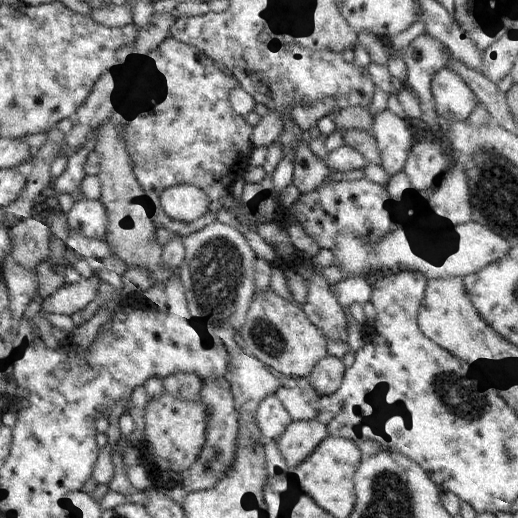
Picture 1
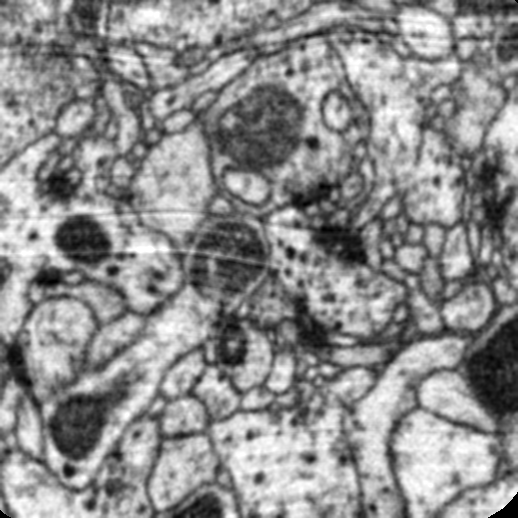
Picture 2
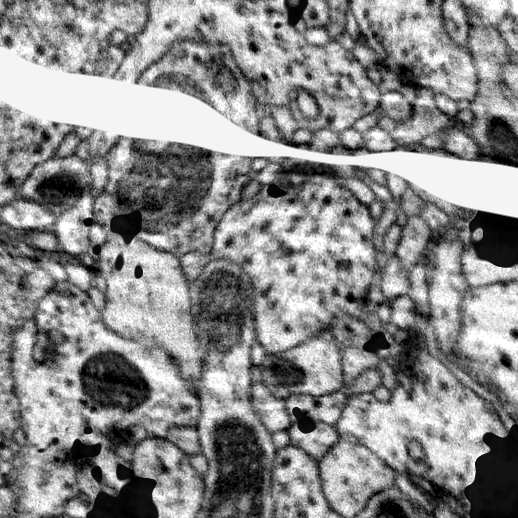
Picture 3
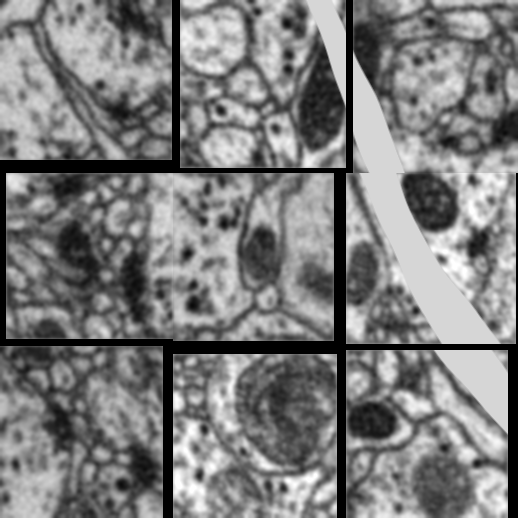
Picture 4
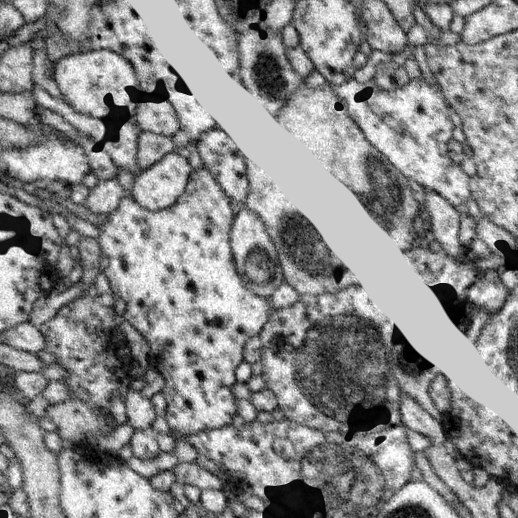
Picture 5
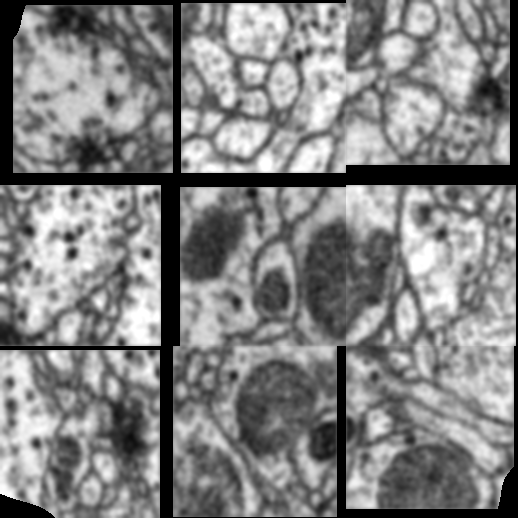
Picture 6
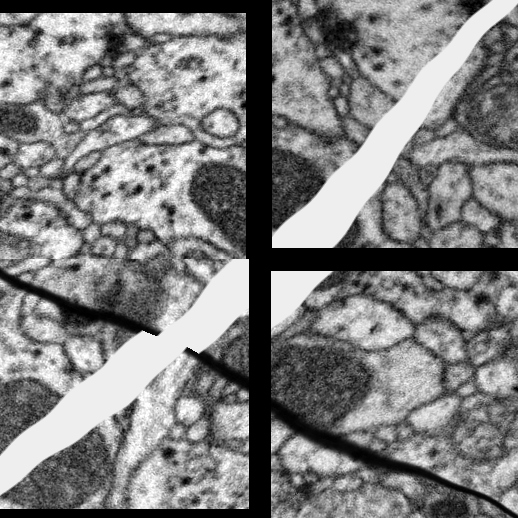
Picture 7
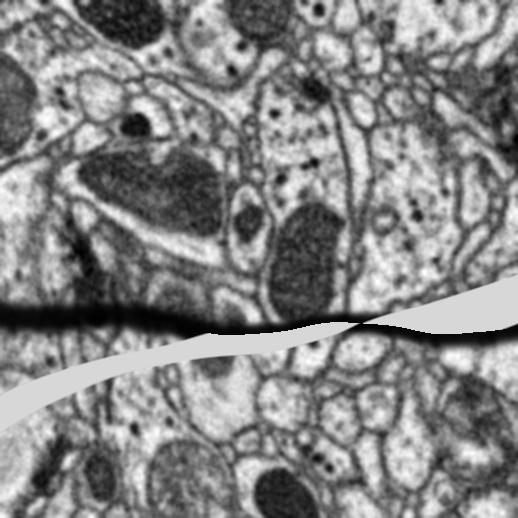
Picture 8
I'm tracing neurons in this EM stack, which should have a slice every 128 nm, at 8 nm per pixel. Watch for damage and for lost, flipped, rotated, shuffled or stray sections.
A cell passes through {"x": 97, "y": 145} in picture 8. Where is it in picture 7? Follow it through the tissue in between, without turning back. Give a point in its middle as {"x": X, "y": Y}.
{"x": 86, "y": 351}

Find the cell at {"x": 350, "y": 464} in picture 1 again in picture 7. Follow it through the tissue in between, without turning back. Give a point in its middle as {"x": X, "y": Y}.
{"x": 511, "y": 191}

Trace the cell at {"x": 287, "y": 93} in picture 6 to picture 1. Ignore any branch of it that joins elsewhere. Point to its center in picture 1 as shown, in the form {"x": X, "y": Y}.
{"x": 301, "y": 439}

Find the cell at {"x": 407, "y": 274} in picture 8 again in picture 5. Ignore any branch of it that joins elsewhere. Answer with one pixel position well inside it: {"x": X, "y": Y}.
{"x": 88, "y": 344}

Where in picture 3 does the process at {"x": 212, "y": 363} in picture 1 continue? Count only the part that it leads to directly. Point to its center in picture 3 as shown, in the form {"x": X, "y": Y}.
{"x": 106, "y": 383}

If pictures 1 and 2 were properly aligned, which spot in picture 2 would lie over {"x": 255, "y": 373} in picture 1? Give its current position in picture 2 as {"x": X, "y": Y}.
{"x": 196, "y": 329}

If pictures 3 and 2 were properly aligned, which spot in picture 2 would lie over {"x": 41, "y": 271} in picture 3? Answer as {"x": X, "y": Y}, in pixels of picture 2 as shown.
{"x": 107, "y": 114}

